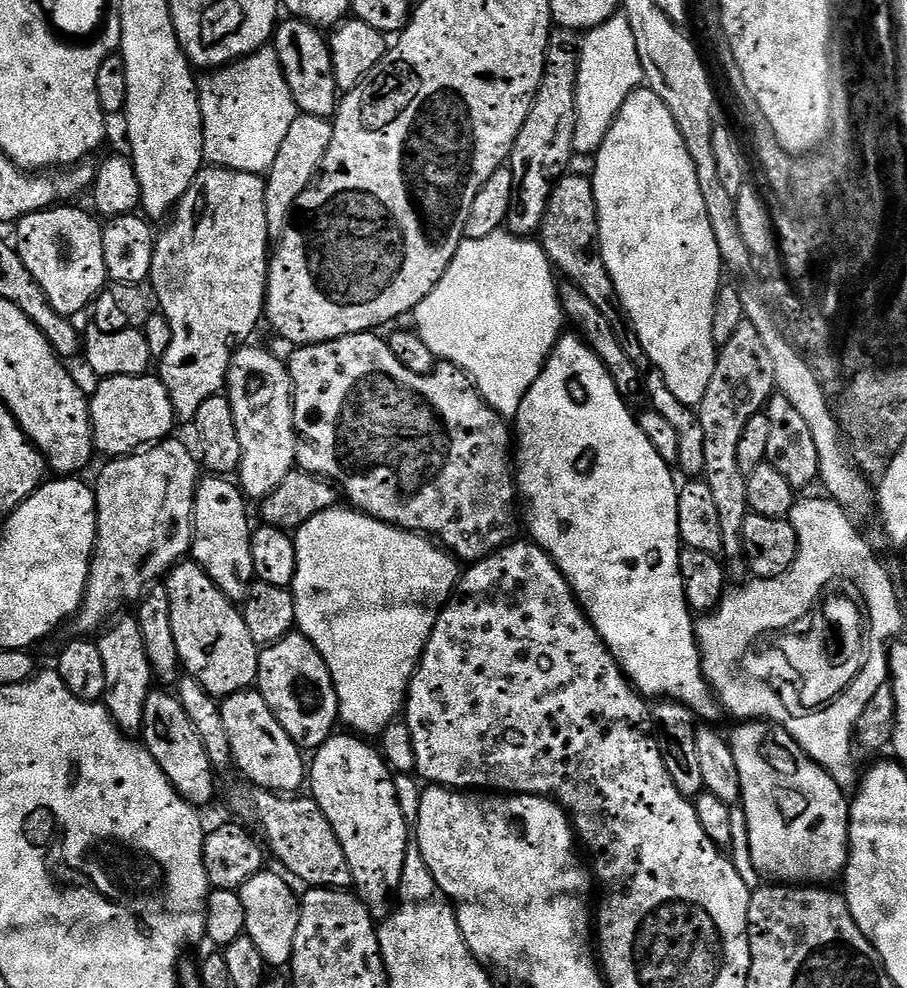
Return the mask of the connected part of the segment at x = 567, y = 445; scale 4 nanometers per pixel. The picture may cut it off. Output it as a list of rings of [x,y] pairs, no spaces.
[[[571,334],[561,335],[560,339],[556,342],[556,347],[553,348],[552,353],[548,355],[548,361],[544,363],[544,369],[538,374],[538,378],[534,382],[534,386],[530,386],[530,390],[526,394],[526,398],[522,398],[522,406],[518,410],[518,414],[514,418],[514,479],[516,482],[516,491],[518,493],[519,503],[524,503],[524,512],[522,508],[522,516],[528,519],[528,532],[534,543],[541,548],[544,552],[548,553],[553,560],[556,561],[558,570],[563,576],[568,579],[568,585],[572,587],[572,591],[576,594],[576,599],[580,601],[580,607],[584,609],[584,613],[588,615],[588,620],[598,630],[598,634],[604,639],[604,644],[612,651],[612,656],[620,663],[620,668],[624,671],[625,676],[632,681],[637,692],[645,698],[667,698],[669,700],[678,700],[681,704],[688,707],[693,714],[695,714],[701,721],[712,722],[716,715],[721,715],[722,708],[718,703],[713,691],[708,686],[708,680],[704,676],[704,668],[700,665],[700,645],[696,643],[696,630],[694,627],[694,613],[688,607],[688,599],[684,593],[682,586],[682,574],[680,573],[680,531],[678,530],[678,480],[672,477],[673,469],[665,462],[664,459],[658,454],[658,450],[654,450],[654,446],[650,446],[650,438],[646,438],[646,434],[642,434],[640,429],[639,419],[627,408],[625,397],[620,396],[615,384],[612,381],[610,373],[607,372],[606,366],[602,361],[597,358],[595,353],[585,344],[584,340],[579,335]]]

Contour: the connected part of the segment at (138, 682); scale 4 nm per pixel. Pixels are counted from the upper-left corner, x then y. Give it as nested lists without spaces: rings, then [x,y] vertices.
[[[128,614],[117,624],[111,624],[107,625],[108,633],[98,640],[102,666],[106,670],[106,690],[102,703],[121,732],[136,734],[144,727],[144,707],[146,698],[154,691],[154,673],[150,658],[146,658],[146,642],[142,642],[142,630],[135,615]]]

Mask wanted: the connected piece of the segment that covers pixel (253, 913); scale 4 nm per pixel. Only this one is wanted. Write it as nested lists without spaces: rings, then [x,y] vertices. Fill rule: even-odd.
[[[262,870],[251,876],[238,890],[242,898],[242,910],[246,910],[245,933],[258,950],[262,950],[265,965],[276,968],[291,965],[294,950],[294,934],[298,934],[300,921],[300,900],[292,888],[283,880],[279,871]]]

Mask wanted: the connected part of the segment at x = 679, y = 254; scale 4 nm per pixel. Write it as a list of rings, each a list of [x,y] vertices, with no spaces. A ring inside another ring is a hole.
[[[641,86],[626,98],[626,102],[620,105],[620,113],[616,115],[616,121],[610,126],[602,146],[594,153],[596,169],[590,172],[592,189],[594,190],[594,202],[598,214],[598,226],[600,227],[599,246],[602,258],[606,262],[606,270],[616,287],[616,293],[620,296],[620,302],[624,305],[624,311],[631,323],[632,331],[636,334],[636,343],[641,353],[648,355],[651,367],[662,374],[670,394],[678,398],[687,408],[695,409],[706,398],[706,386],[710,386],[710,378],[714,375],[716,365],[716,353],[718,345],[714,342],[714,302],[718,290],[722,287],[720,272],[722,265],[718,254],[718,242],[714,242],[714,229],[710,226],[710,217],[706,215],[706,202],[702,202],[702,190],[698,190],[698,170],[694,170],[694,158],[690,158],[690,150],[686,150],[686,142],[682,142],[682,134],[674,122],[674,114],[654,94],[652,89]]]

